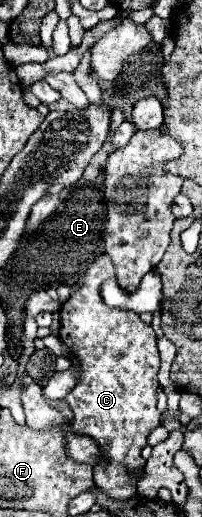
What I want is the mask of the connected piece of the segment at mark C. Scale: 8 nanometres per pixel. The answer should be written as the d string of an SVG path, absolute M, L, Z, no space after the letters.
M102 254L78 280L80 290L60 308L60 340L80 360L82 368L78 384L66 396L74 412L70 428L90 436L106 456L108 464L94 468L96 486L108 496L126 500L136 494L136 472L144 468L140 450L146 446L150 432L162 422L162 414L156 408L160 356L150 324L142 322L132 310L104 304L100 284L106 278L114 278L114 264Z

